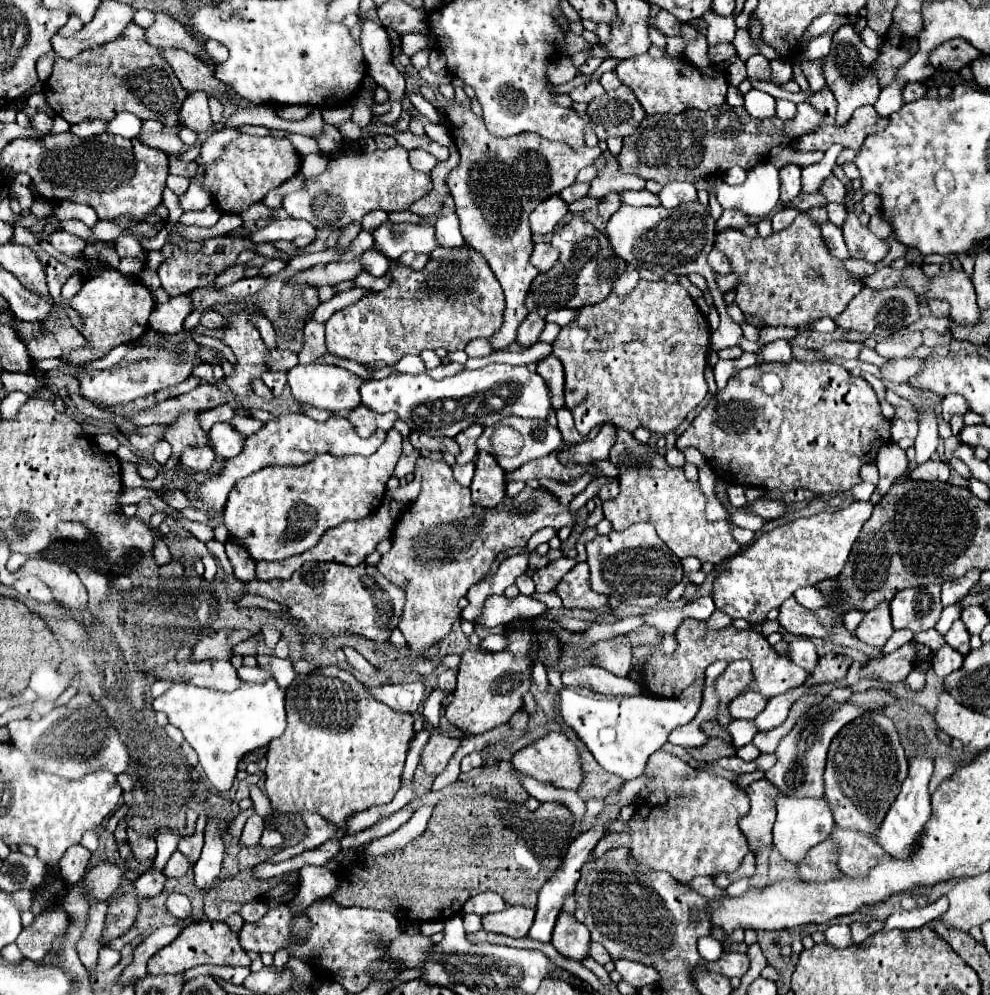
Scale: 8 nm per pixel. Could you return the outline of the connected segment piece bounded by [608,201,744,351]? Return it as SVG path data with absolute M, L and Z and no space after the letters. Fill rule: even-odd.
M700 201L682 203L676 209L622 205L608 221L608 239L616 255L620 255L626 263L634 267L650 269L658 275L664 275L666 271L674 275L698 273L708 281L708 291L714 297L714 303L720 315L720 325L712 333L714 351L720 351L724 347L734 347L744 339L740 325L734 323L726 311L724 293L716 285L718 273L708 265L708 253L712 251L714 239L716 239L716 219L712 219L706 205L702 205Z

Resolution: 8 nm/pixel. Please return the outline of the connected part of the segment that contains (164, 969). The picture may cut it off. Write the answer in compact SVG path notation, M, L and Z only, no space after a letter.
M194 921L184 927L184 931L178 935L176 941L160 949L150 961L148 961L148 973L150 975L176 975L184 973L190 967L196 965L228 965L228 967L240 967L250 965L250 957L246 951L238 945L238 935L230 931L228 925L220 921Z

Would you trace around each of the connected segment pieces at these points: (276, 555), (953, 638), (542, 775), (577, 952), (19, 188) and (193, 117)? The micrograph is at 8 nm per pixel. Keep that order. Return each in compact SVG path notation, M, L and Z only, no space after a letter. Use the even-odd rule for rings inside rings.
M396 429L388 431L386 443L370 457L362 455L344 455L334 457L330 453L316 455L310 463L298 467L264 467L258 473L252 473L244 479L238 479L228 495L224 509L224 527L228 529L228 539L240 545L254 561L282 561L290 555L298 555L314 547L322 535L338 527L344 521L358 521L374 513L384 501L386 481L392 477L396 461L402 455L402 435Z
M960 619L952 623L952 627L944 635L944 639L946 639L946 643L950 647L954 647L956 651L960 651L962 655L966 655L970 651L970 635L968 635L968 631L964 631L964 623Z
M550 731L544 737L536 739L534 743L518 749L512 755L512 763L524 775L530 775L538 781L550 783L550 785L560 787L560 789L576 789L582 783L582 767L580 767L578 749L570 743L570 739L566 735L562 735L558 731Z
M562 911L552 931L552 945L560 955L582 961L590 949L590 931L574 915Z
M26 173L16 176L13 185L10 187L10 195L14 196L23 210L30 209L34 203L34 196L30 190L31 178Z
M194 91L186 97L180 111L180 125L200 133L212 129L212 117L208 111L208 95L204 91Z

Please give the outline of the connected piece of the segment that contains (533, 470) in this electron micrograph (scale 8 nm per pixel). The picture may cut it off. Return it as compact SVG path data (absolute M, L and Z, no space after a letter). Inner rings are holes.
M546 455L544 459L532 459L528 461L524 467L520 467L518 471L512 471L506 475L508 481L528 481L528 479L538 479L538 477L550 477L550 479L558 479L558 481L570 481L580 477L582 473L592 471L590 465L586 467L578 467L578 465L562 465L554 455Z

